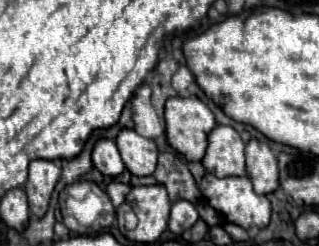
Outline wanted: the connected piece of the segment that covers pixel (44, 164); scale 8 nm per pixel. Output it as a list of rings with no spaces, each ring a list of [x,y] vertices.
[[[34,159],[30,163],[30,173],[28,173],[28,181],[26,181],[26,195],[28,195],[28,203],[30,203],[30,211],[36,217],[42,217],[48,209],[48,201],[50,195],[60,179],[60,167],[52,161],[46,159]]]

